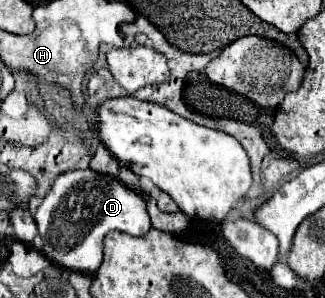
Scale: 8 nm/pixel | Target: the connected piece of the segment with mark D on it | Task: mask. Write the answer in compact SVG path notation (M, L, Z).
M92 169L58 175L34 215L38 233L44 241L44 255L70 271L92 275L102 263L102 239L108 231L116 229L138 237L150 229L146 201L148 199L142 191L124 187L118 179L100 175Z

